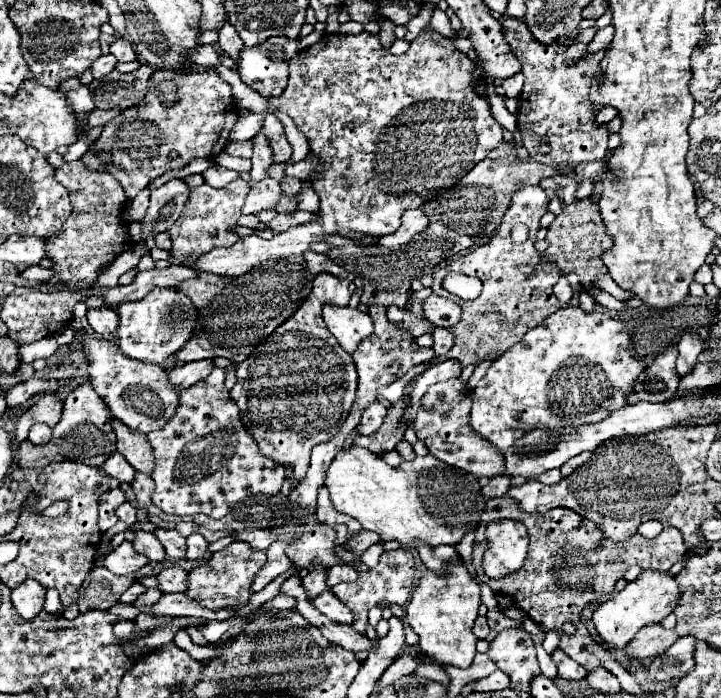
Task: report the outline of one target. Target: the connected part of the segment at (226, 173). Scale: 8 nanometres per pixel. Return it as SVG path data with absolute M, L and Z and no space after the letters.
M212 165L212 167L208 167L208 169L202 173L202 177L204 177L204 181L206 181L208 185L224 187L224 185L236 181L236 179L238 179L238 173L232 171L232 169L220 167L220 165Z

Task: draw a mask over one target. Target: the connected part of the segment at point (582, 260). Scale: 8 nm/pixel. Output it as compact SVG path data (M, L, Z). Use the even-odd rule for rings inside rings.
M592 197L580 199L572 205L562 205L562 213L556 215L554 223L546 233L548 249L542 253L546 261L556 265L562 273L576 273L586 291L592 289L594 277L602 271L602 253L612 247L610 235L604 231L604 223L600 219L598 203L592 203Z

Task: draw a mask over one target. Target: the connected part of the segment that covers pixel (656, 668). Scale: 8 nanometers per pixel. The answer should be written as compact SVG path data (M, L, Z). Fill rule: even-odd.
M684 637L678 639L676 645L672 645L662 657L656 657L650 665L650 675L656 681L678 681L694 667L694 649L696 639Z

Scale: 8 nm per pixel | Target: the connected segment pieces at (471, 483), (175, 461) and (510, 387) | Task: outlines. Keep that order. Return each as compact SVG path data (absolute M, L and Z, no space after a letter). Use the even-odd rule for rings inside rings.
M350 447L340 451L330 463L326 487L336 511L354 517L364 529L378 533L380 543L398 541L404 549L416 549L418 543L430 547L458 545L468 531L478 529L480 515L486 507L476 475L448 467L448 463L440 463L432 455L390 467L374 453L362 447Z
M216 367L206 379L182 391L176 415L166 423L162 431L154 431L148 435L156 459L156 467L152 471L152 479L156 483L156 489L152 493L152 503L160 507L164 513L174 513L180 517L204 513L212 519L222 519L232 511L234 505L250 497L278 495L282 481L286 479L284 467L262 457L258 453L256 441L244 431L244 425L240 421L240 411L236 403L230 399L228 389L224 389L224 377L226 371Z
M580 307L558 309L538 327L530 329L520 343L492 361L490 369L472 391L472 431L506 455L506 449L512 447L514 441L534 429L556 431L556 427L582 427L608 419L616 407L628 403L628 391L632 391L636 377L646 369L644 359L630 355L630 339L624 323L602 309L594 309L592 313L586 313Z

